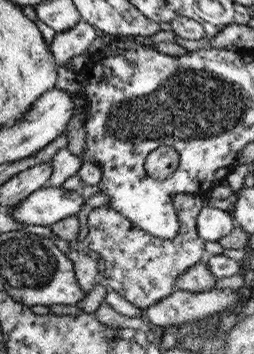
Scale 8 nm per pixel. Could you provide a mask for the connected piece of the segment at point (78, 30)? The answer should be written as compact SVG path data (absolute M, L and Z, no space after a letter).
M82 21L76 23L68 31L56 32L52 41L48 43L56 67L64 65L74 56L86 54L96 37L96 31Z

